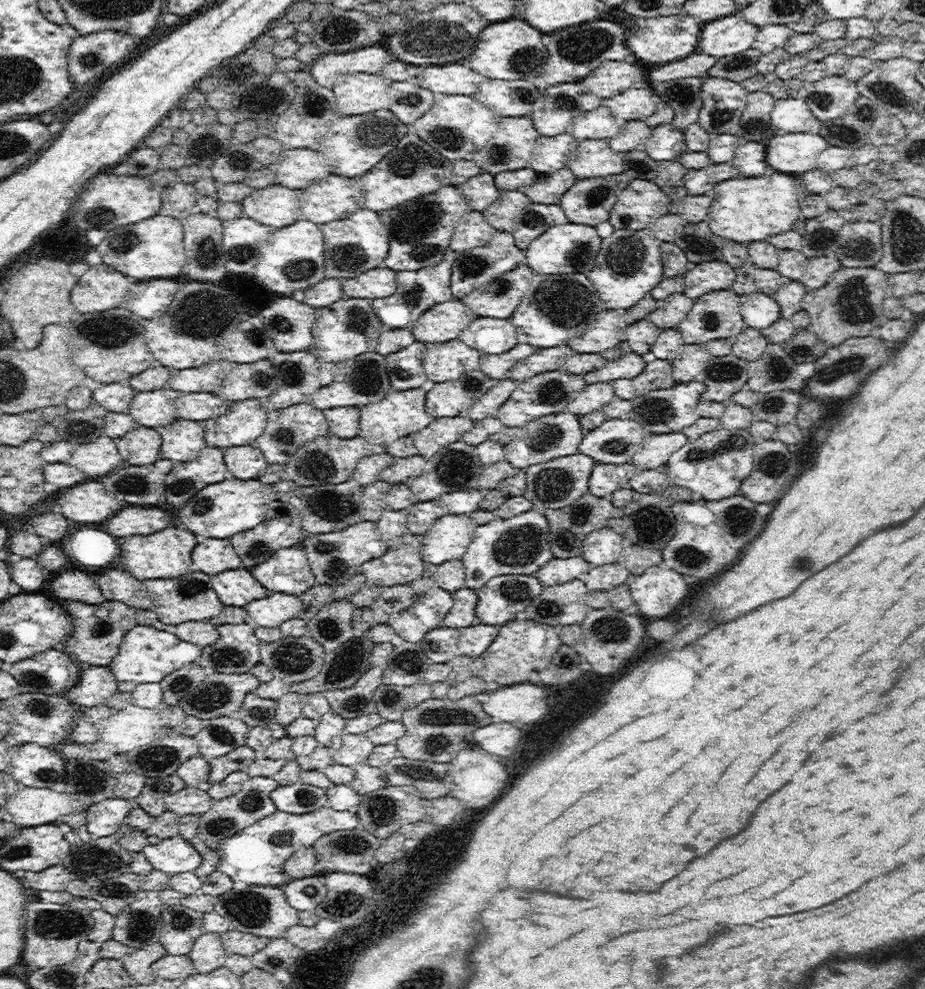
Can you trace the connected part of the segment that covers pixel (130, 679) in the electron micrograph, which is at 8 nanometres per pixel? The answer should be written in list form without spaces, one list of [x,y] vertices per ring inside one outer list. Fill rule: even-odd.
[[[136,626],[128,631],[118,646],[118,654],[108,664],[117,680],[117,689],[132,693],[136,686],[146,682],[160,683],[171,672],[184,665],[194,663],[201,655],[198,645],[180,640],[176,633],[156,629],[152,626]]]

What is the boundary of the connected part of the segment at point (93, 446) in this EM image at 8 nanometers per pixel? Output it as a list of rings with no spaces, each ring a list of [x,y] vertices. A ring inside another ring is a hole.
[[[104,435],[88,444],[77,445],[68,464],[80,469],[88,479],[103,477],[124,464],[116,443]]]

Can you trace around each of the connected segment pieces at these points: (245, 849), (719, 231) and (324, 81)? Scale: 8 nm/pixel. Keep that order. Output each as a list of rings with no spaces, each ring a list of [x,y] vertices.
[[[322,807],[294,814],[277,809],[274,814],[247,826],[239,834],[226,838],[220,846],[220,862],[217,870],[228,875],[233,882],[242,880],[248,885],[284,886],[290,879],[283,873],[284,862],[302,848],[313,846],[322,836],[337,831],[352,831],[359,825],[356,811],[334,810]]]
[[[770,174],[748,180],[724,180],[717,184],[711,193],[712,200],[709,214],[705,218],[709,228],[716,236],[724,236],[739,243],[764,240],[766,236],[780,234],[792,228],[800,218],[800,208],[796,202],[796,180],[784,174]]]
[[[369,45],[358,52],[345,52],[344,54],[322,54],[306,67],[316,80],[316,84],[332,86],[344,73],[379,74],[382,68],[390,62],[389,51],[383,47]]]

